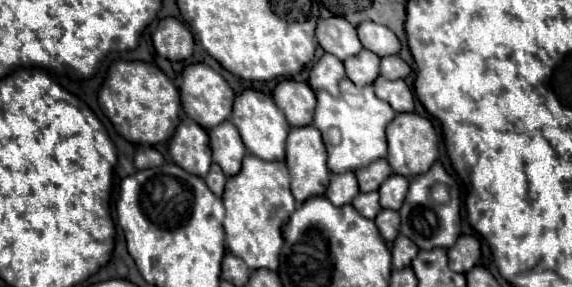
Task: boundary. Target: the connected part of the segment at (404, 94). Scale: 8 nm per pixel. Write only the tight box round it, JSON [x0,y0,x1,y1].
[372,76,414,112]

